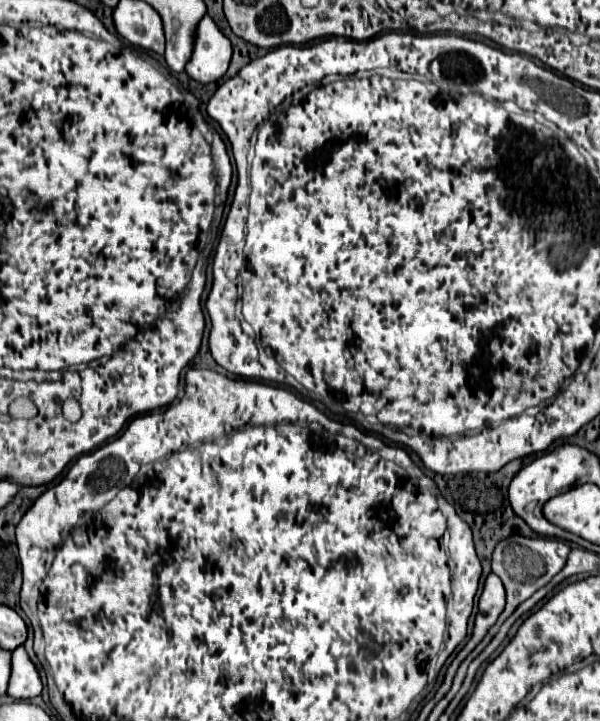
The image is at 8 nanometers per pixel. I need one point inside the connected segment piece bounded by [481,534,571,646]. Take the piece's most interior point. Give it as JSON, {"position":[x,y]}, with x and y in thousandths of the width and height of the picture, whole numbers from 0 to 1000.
{"position":[873,782]}

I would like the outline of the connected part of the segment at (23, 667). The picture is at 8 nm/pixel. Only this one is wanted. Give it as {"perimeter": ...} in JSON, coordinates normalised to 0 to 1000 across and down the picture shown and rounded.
{"perimeter":[[[28,896],[22,902],[22,926],[18,926],[18,940],[15,940],[15,957],[12,963],[25,971],[48,971],[68,963],[68,940],[45,910],[38,896]]]}

